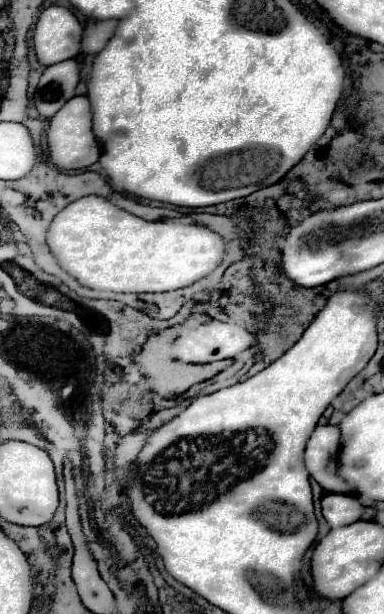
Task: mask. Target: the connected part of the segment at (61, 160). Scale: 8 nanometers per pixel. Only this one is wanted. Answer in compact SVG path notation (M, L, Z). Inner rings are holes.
M87 97L69 99L51 119L47 127L47 145L51 161L65 171L77 171L93 165L99 159L99 145L91 129L91 109Z

